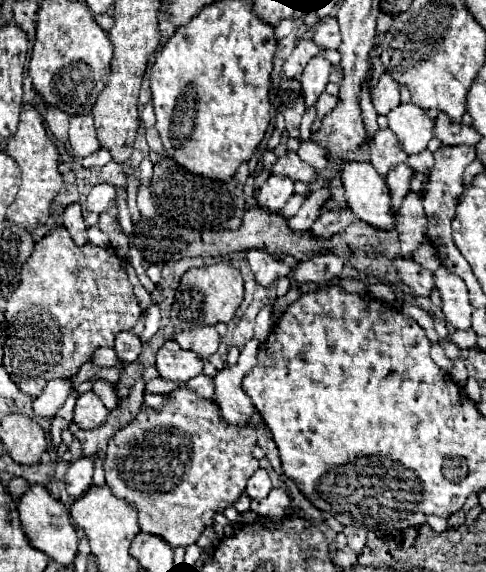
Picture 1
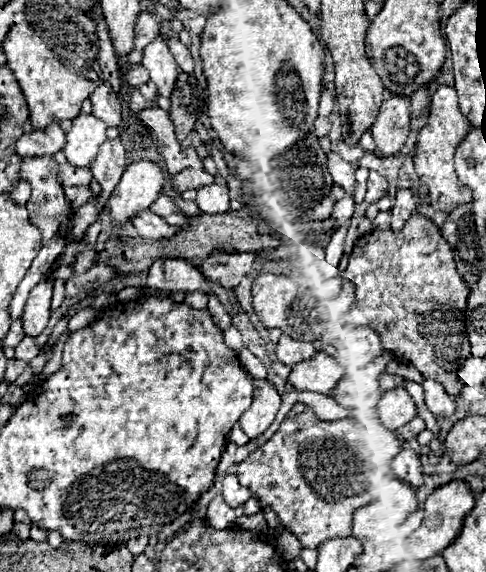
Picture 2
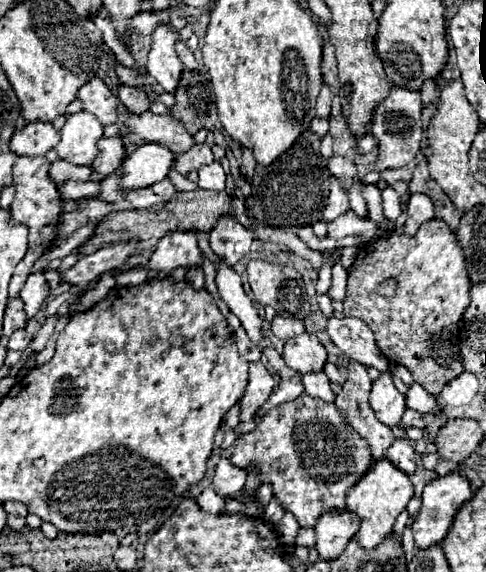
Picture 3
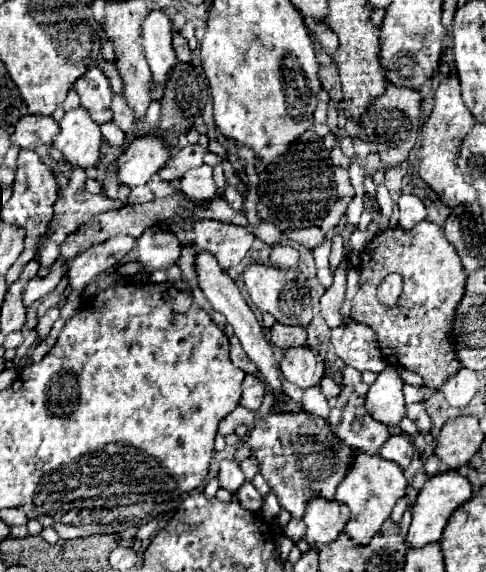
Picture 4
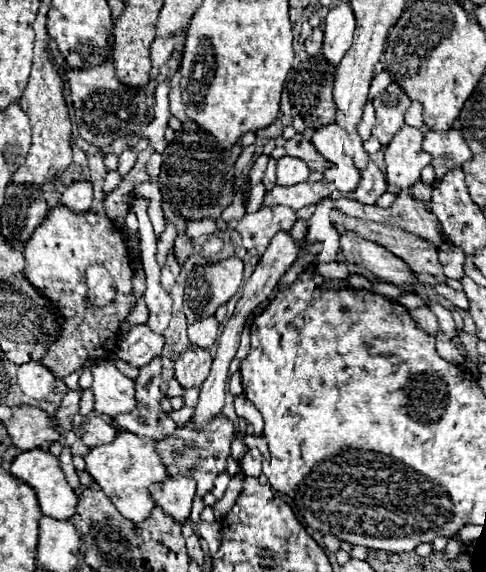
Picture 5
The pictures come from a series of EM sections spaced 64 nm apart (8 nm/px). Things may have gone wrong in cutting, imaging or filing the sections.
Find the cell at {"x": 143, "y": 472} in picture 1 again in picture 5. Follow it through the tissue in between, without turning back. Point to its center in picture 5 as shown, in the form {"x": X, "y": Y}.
{"x": 204, "y": 454}

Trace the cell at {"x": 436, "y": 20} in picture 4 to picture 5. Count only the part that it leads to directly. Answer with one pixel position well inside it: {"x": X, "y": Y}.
{"x": 78, "y": 23}

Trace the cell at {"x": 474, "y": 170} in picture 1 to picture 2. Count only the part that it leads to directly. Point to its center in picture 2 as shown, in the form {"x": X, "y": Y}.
{"x": 21, "y": 195}

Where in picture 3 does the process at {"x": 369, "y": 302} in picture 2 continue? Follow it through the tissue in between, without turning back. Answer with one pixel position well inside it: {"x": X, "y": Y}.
{"x": 417, "y": 331}

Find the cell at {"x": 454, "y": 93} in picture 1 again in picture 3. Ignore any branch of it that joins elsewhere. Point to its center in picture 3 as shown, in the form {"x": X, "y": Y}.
{"x": 49, "y": 52}

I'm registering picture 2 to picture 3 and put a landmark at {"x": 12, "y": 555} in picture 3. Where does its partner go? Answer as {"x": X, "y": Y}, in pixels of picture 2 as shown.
{"x": 19, "y": 570}

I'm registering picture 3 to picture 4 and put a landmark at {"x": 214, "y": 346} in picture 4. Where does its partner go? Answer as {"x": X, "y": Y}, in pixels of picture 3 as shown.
{"x": 219, "y": 340}

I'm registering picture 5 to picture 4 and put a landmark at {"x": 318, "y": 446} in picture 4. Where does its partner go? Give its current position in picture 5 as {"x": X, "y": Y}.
{"x": 179, "y": 440}

